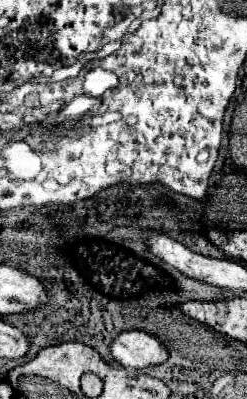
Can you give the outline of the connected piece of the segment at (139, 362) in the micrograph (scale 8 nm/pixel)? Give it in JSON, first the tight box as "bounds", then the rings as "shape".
{"bounds":[109,330,167,368],"shape":[[[125,330],[109,346],[115,362],[123,368],[147,368],[167,360],[165,346],[143,330]]]}

